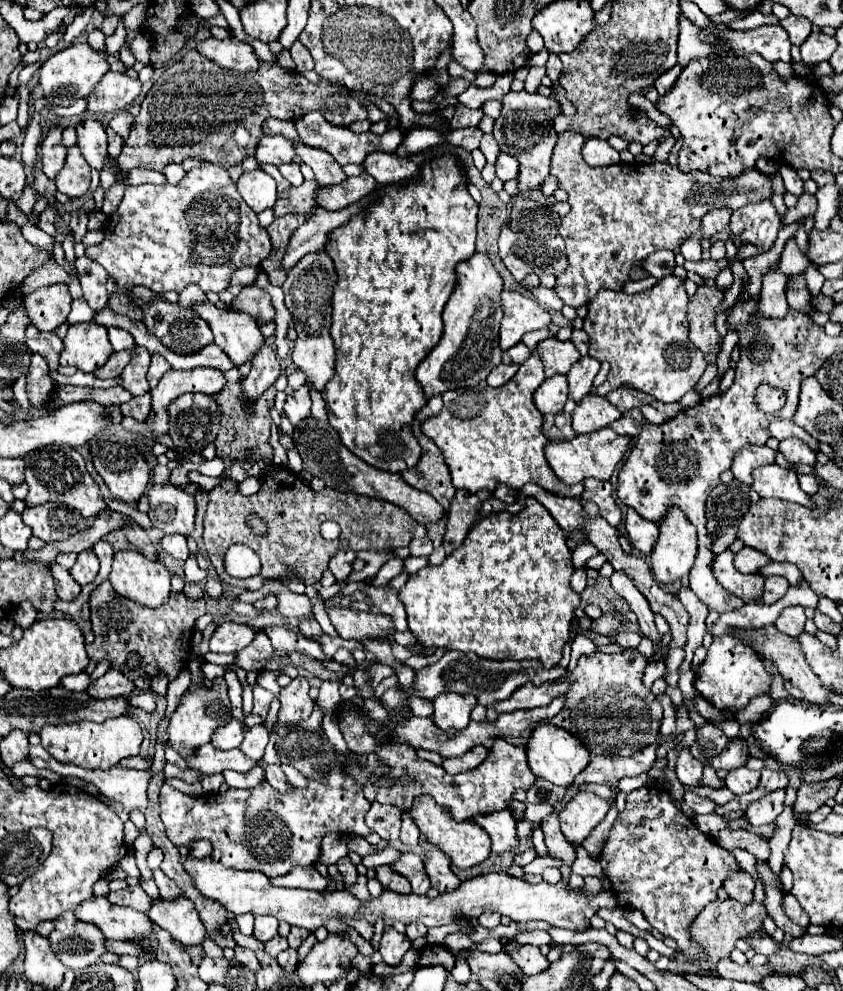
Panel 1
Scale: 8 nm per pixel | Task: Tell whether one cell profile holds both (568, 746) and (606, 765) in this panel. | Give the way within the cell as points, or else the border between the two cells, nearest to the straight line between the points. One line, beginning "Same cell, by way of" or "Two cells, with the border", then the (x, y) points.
Two cells, with the border (567, 787), (572, 785), (576, 776), (583, 772), (586, 766), (590, 764), (591, 755)

